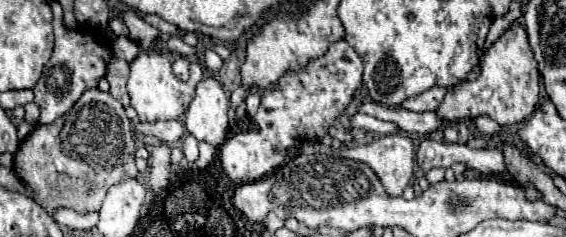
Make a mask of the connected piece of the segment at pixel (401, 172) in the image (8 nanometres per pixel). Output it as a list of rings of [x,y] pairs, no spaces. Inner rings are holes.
[[[384,135],[366,145],[350,143],[340,153],[366,163],[382,181],[388,197],[400,197],[412,179],[414,145],[406,135]]]

